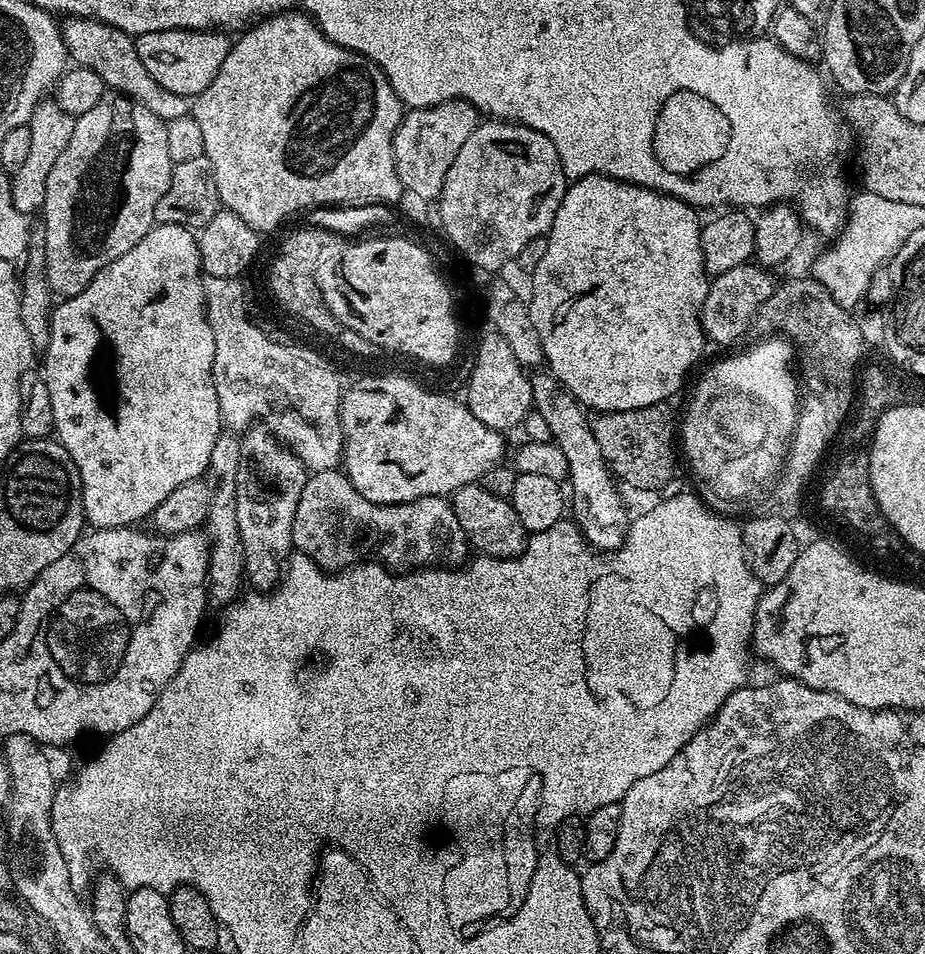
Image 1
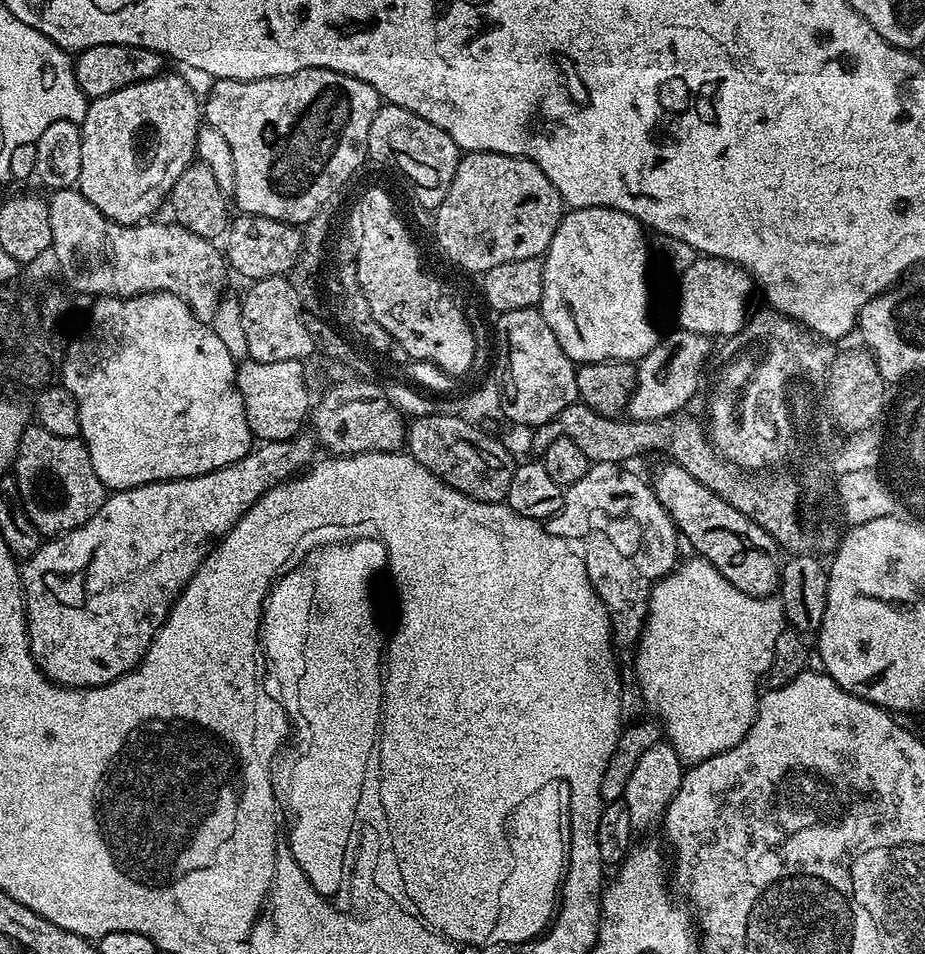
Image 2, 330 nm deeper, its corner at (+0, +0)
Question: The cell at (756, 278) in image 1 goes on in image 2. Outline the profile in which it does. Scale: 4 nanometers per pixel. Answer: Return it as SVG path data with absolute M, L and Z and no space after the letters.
M675 330L665 335L639 361L636 370L636 389L628 400L627 415L633 420L657 420L675 416L677 412L687 409L688 403L696 396L700 388L700 375L704 372L704 363L712 352L713 341L702 334Z

